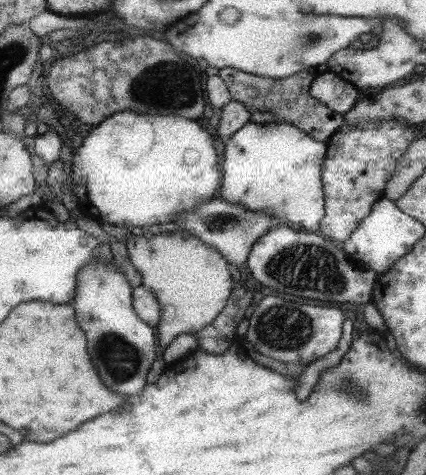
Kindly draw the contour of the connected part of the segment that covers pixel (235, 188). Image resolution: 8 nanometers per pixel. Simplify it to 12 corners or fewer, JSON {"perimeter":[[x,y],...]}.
{"perimeter":[[246,122],[221,199],[318,233],[325,142]]}

